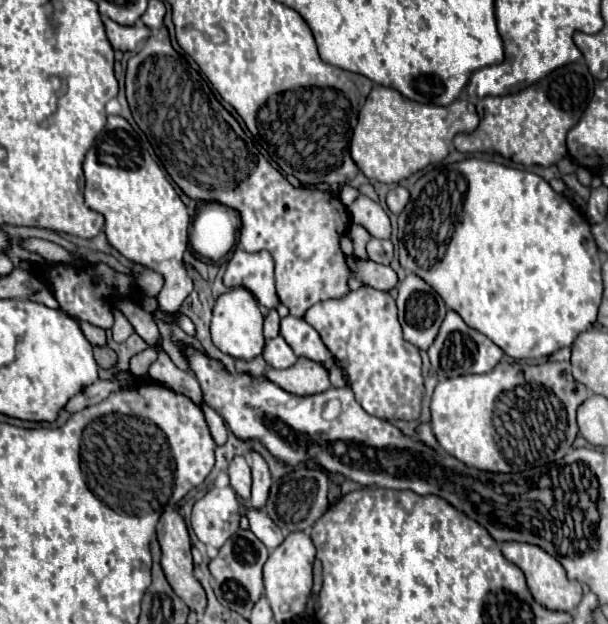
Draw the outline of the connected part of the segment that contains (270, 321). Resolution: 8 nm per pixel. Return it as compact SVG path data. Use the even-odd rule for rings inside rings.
M269 310L269 316L265 318L265 328L263 328L263 336L266 340L279 336L279 314L277 310Z

